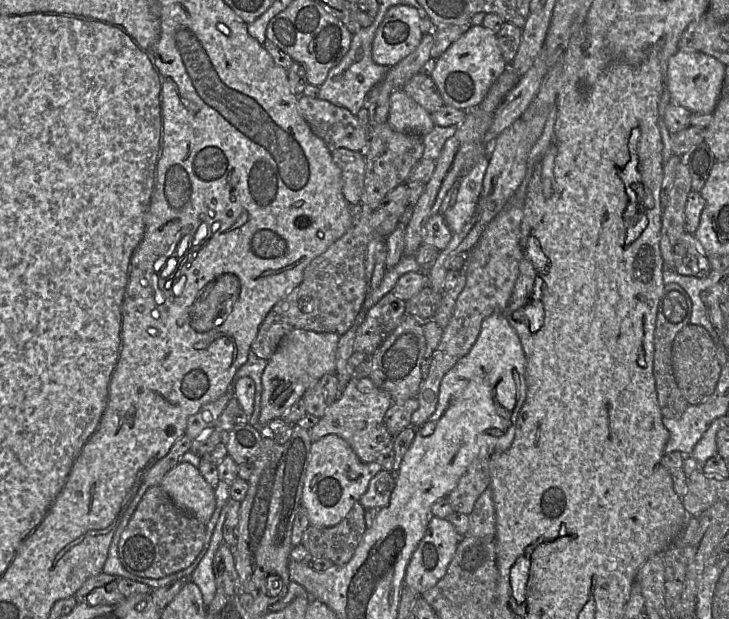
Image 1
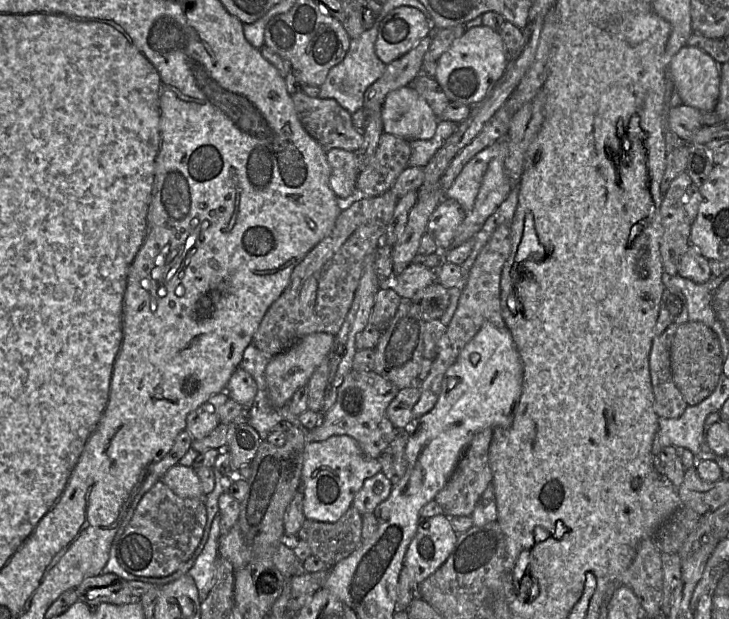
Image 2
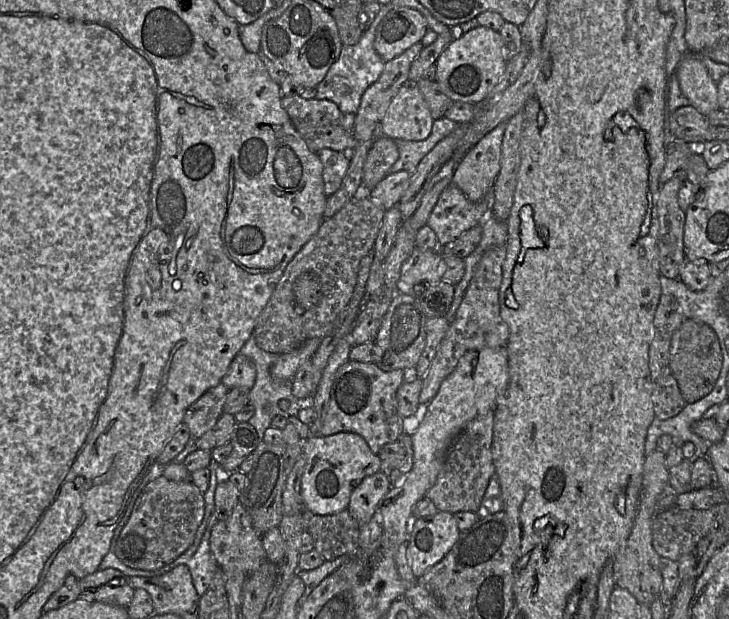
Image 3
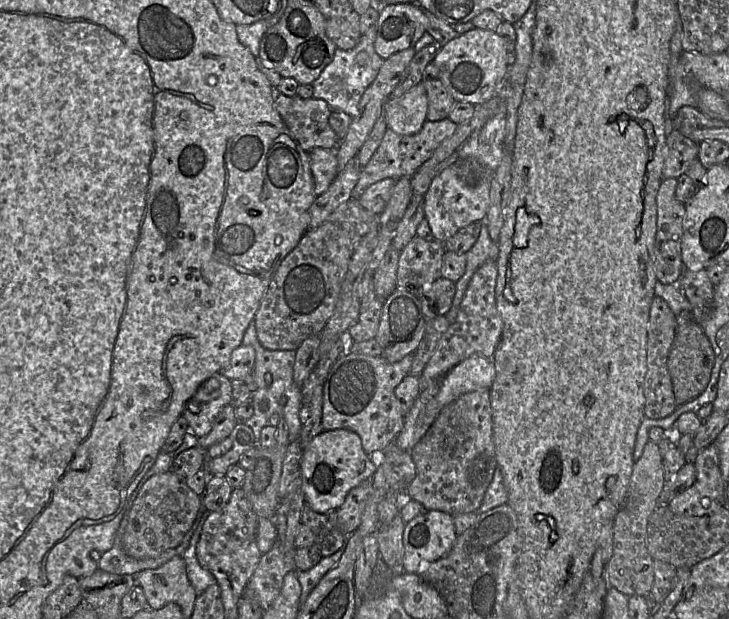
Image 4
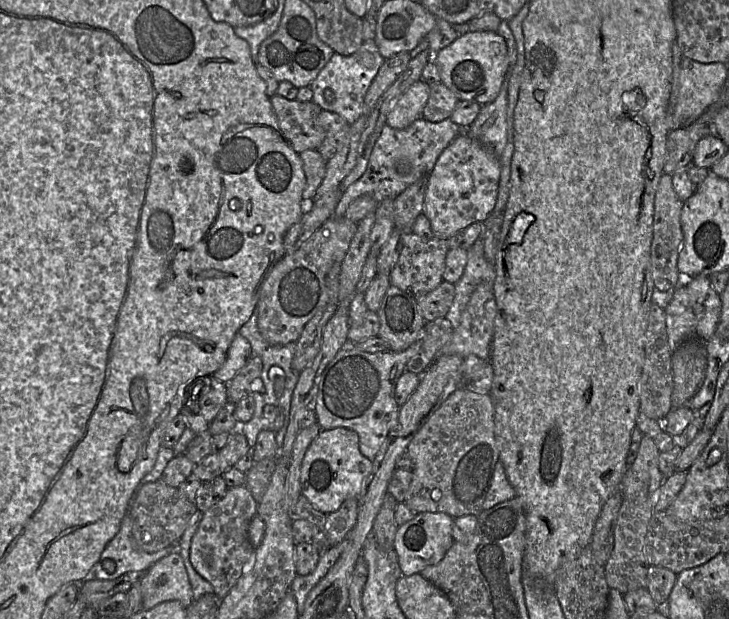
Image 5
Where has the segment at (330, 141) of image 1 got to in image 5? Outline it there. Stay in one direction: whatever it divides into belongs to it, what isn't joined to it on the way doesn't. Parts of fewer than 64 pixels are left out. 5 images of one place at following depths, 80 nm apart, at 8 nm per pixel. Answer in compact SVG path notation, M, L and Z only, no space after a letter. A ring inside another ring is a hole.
M277 94L270 97L270 102L283 136L297 153L320 147L325 138L325 133L317 121L322 110L319 105L313 101L288 100Z

